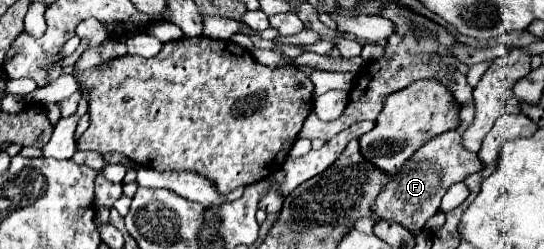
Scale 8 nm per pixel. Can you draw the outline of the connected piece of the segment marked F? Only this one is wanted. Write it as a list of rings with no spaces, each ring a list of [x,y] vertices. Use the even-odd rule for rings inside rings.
[[[445,131],[443,135],[431,139],[425,143],[405,165],[403,169],[393,177],[393,181],[381,191],[379,199],[371,205],[373,215],[385,221],[395,221],[407,227],[411,233],[419,233],[427,219],[433,217],[439,211],[441,197],[445,191],[457,183],[463,181],[467,175],[477,173],[483,169],[483,163],[477,153],[467,151],[463,147],[463,137],[461,133],[455,131]]]

